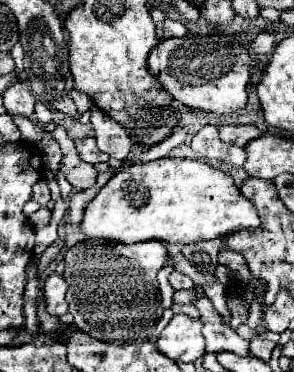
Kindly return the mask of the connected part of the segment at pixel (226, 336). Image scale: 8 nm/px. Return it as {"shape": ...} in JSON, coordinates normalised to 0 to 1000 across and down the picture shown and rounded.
{"shape":[[[667,774],[673,812],[667,828],[680,833],[680,860],[694,871],[694,909],[707,919],[707,946],[796,946],[803,957],[850,957],[850,919],[816,909],[803,887],[755,871],[755,849],[701,801],[687,774]]]}

